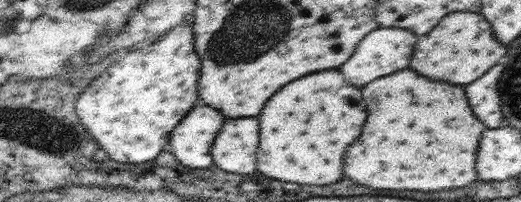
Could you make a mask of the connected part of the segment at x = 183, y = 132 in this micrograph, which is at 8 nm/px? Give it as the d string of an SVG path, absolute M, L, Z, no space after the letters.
M197 100L191 112L173 129L170 138L171 156L183 162L189 168L213 168L211 162L211 144L214 143L217 132L225 124L225 116L207 108L203 100Z

